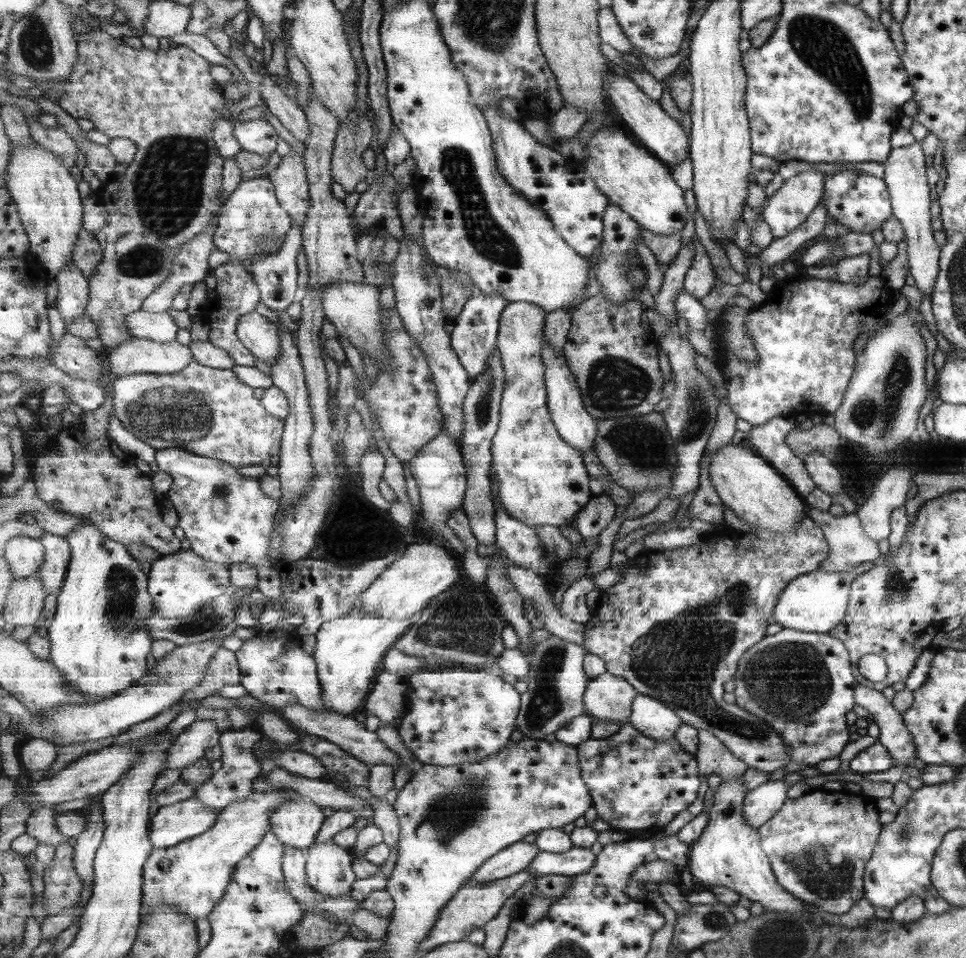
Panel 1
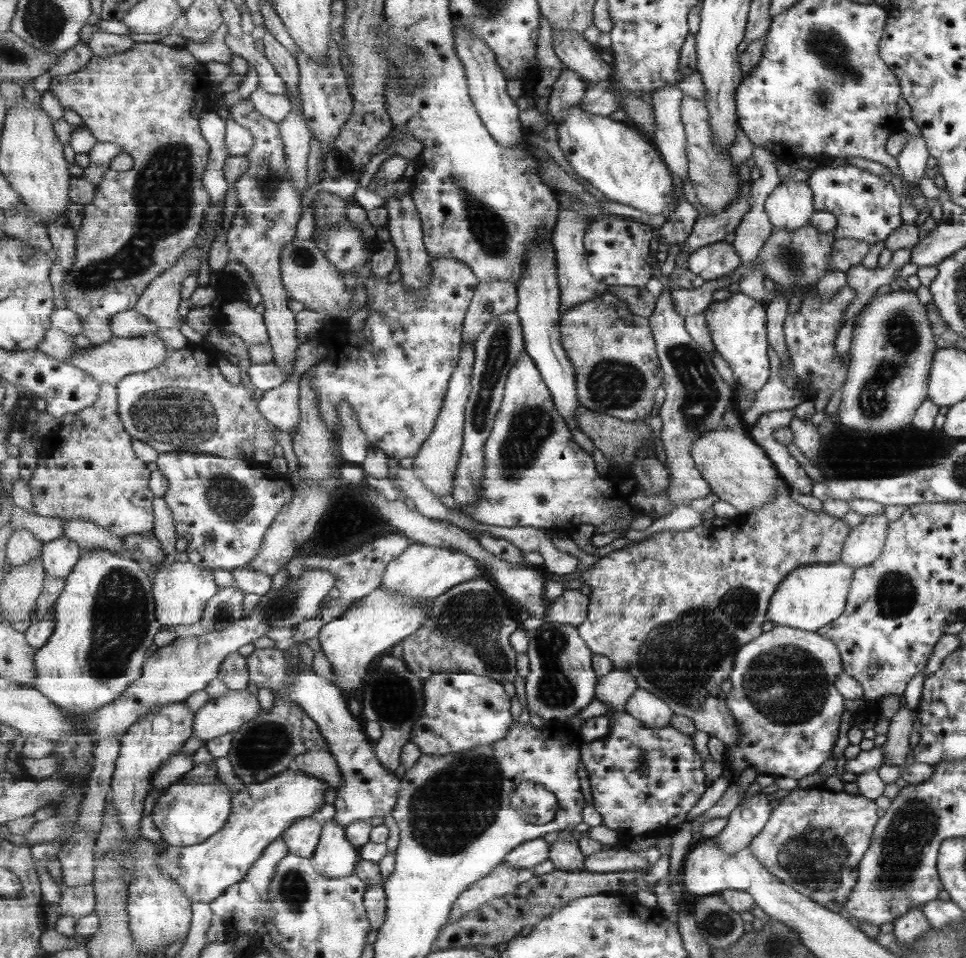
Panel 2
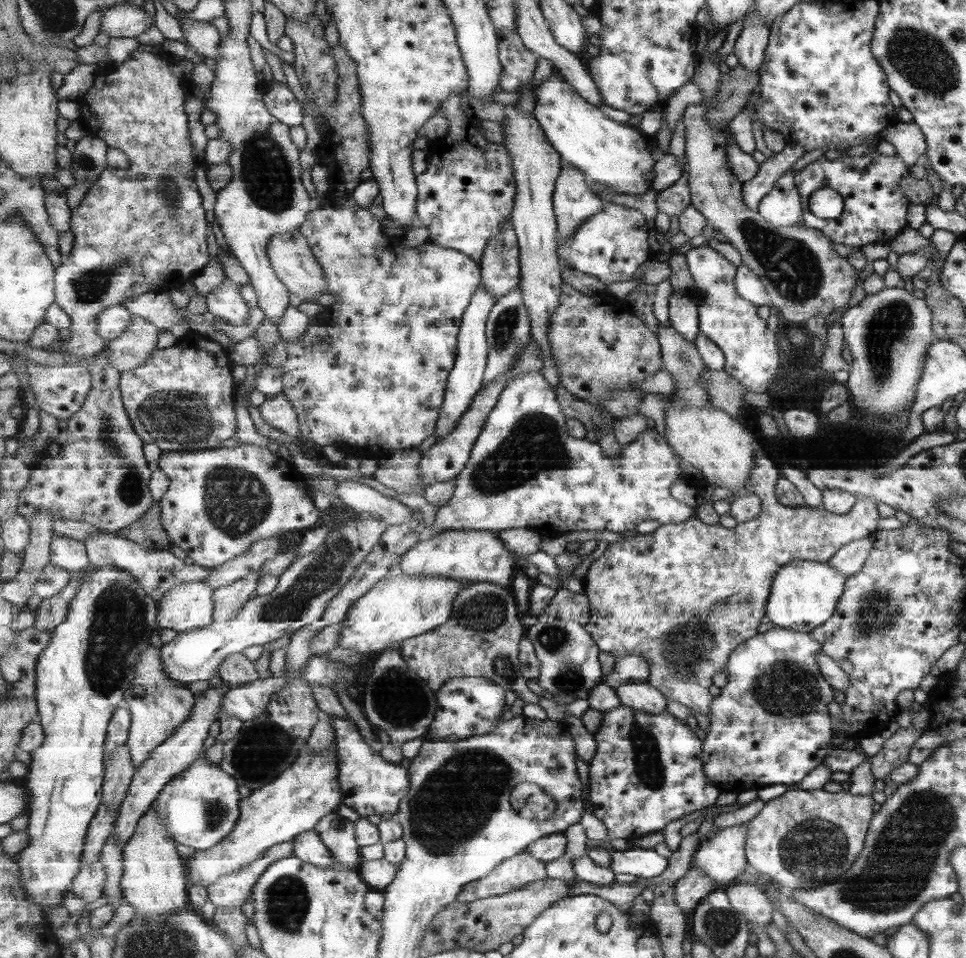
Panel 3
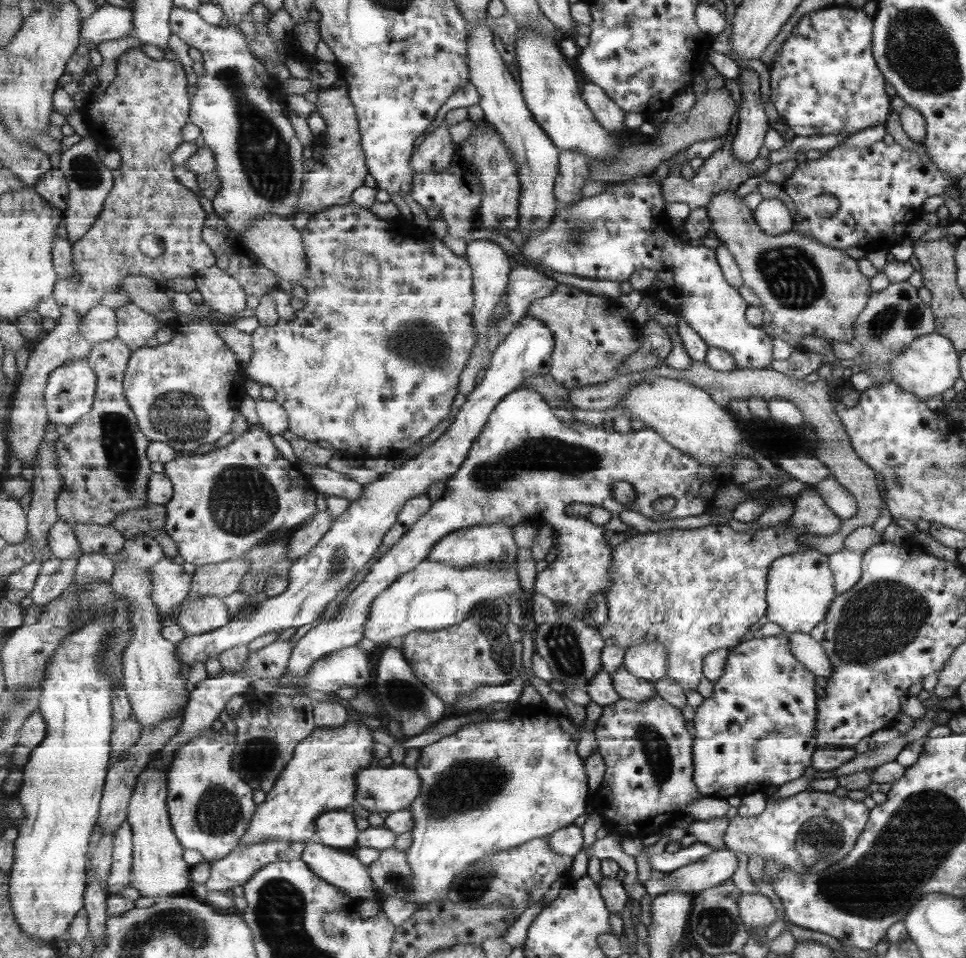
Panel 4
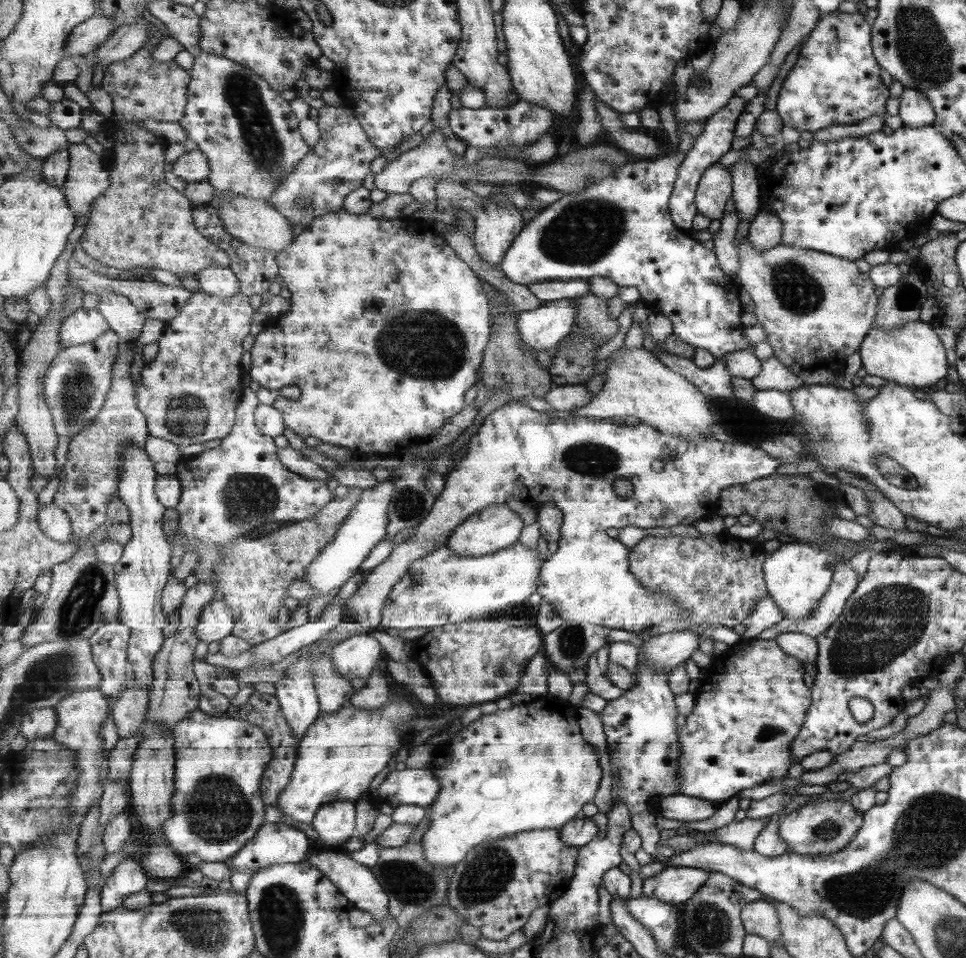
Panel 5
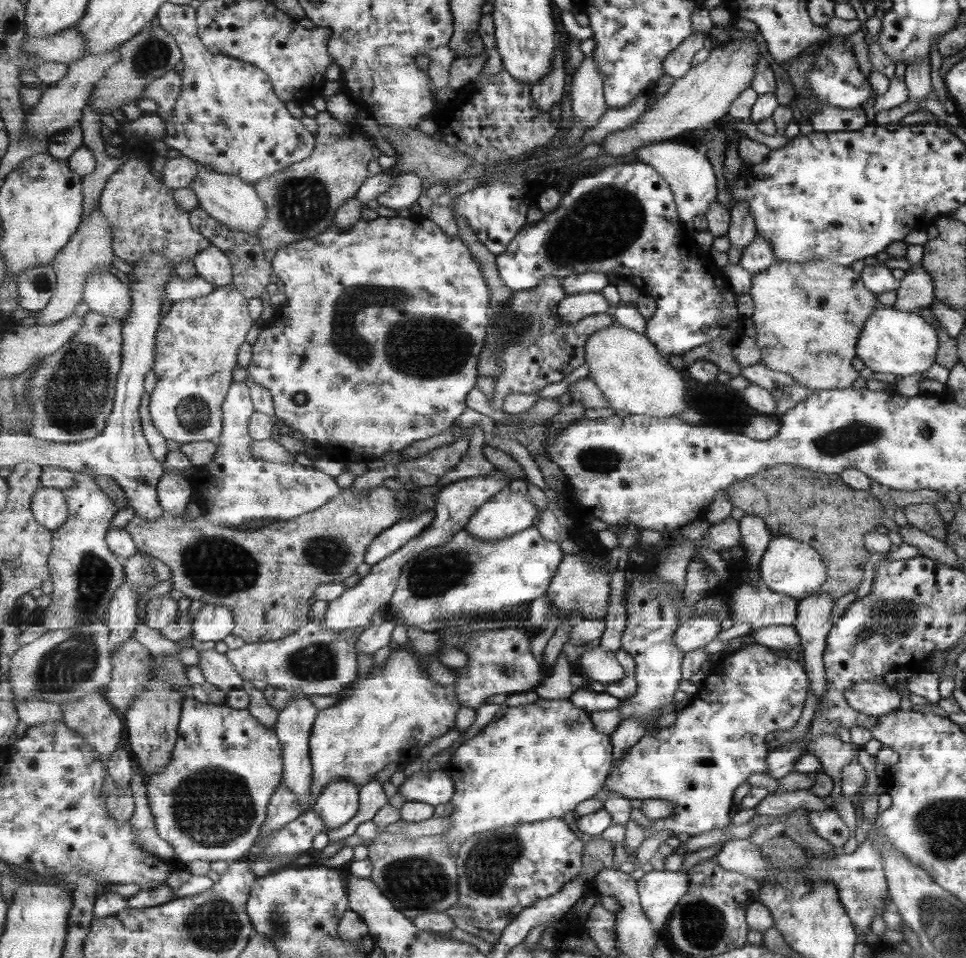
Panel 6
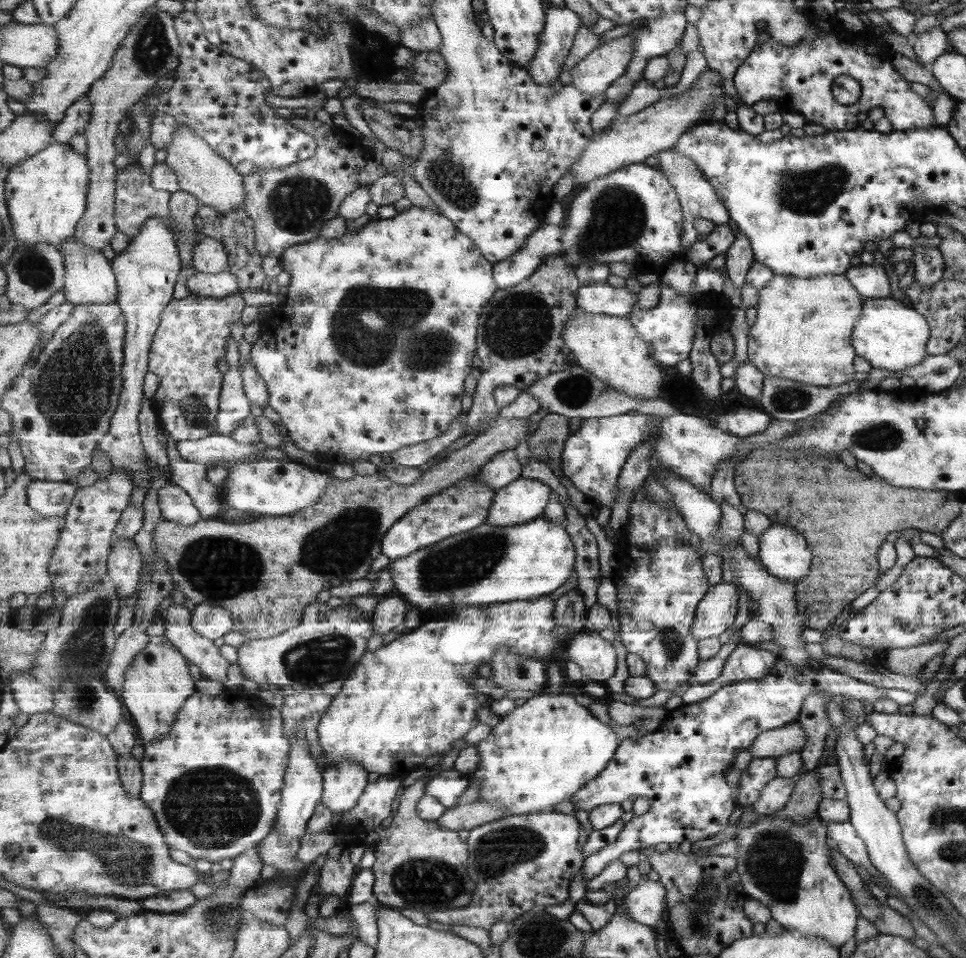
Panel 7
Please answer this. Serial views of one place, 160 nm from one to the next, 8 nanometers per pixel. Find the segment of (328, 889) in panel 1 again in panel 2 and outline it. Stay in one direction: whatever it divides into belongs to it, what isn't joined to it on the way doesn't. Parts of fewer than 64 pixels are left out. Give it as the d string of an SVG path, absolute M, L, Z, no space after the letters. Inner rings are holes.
M332 820L323 826L313 859L317 869L327 878L343 878L356 874L361 858L359 848L347 839L346 828Z

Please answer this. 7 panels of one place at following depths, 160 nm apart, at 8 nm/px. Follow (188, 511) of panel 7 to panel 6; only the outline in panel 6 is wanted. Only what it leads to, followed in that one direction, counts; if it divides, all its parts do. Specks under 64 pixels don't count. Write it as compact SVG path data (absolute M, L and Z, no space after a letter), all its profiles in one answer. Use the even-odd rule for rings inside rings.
M181 473L163 475L158 484L158 497L165 511L175 517L186 513L195 492L189 478Z

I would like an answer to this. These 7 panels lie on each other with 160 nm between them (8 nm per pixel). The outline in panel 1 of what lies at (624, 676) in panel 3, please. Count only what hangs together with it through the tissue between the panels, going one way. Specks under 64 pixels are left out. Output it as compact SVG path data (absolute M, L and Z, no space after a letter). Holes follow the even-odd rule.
M607 672L588 682L584 694L585 710L592 718L625 724L632 715L638 693L630 681Z

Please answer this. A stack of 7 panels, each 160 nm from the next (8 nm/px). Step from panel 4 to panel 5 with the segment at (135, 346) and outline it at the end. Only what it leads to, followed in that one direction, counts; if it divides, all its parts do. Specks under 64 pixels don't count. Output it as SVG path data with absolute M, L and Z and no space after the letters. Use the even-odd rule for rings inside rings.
M113 291L99 293L97 310L105 316L111 329L115 330L115 333L125 342L138 339L145 328L147 318L139 312L129 298Z

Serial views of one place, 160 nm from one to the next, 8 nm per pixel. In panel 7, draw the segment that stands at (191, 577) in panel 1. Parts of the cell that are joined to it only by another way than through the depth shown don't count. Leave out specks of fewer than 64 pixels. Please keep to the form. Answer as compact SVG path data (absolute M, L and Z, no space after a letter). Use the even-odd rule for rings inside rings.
M212 604L196 605L192 611L193 628L201 636L217 640L234 630L234 616L230 610Z

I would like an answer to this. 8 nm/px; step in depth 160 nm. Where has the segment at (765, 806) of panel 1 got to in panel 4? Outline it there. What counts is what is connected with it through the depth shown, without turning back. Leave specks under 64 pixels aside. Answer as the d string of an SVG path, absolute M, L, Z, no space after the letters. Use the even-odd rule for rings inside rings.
M726 846L724 849L713 851L711 855L699 859L696 863L671 872L668 878L648 879L643 884L651 898L657 898L673 890L695 895L723 885L735 876L737 868L739 858L733 849Z

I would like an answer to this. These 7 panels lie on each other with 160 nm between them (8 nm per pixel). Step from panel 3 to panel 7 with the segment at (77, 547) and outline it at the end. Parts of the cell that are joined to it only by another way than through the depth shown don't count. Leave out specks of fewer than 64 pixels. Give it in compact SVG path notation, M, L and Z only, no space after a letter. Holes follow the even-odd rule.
M32 481L28 500L41 516L66 516L79 490L70 482Z

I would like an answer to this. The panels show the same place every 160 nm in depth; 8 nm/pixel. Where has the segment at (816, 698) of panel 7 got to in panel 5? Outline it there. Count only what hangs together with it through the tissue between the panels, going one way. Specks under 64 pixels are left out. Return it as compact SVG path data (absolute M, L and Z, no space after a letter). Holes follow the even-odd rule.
M849 560L837 562L834 566L833 578L816 610L803 620L785 620L772 624L758 634L759 640L775 640L784 632L800 632L815 638L820 635L842 613L847 597L855 590L860 576L855 573Z

